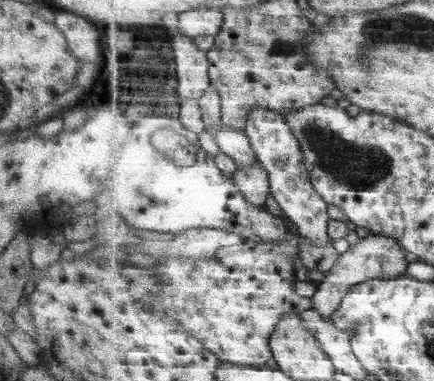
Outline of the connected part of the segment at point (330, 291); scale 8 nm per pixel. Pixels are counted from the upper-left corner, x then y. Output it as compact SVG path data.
M371 232L365 238L351 246L342 253L339 263L325 276L320 277L319 289L314 297L315 308L319 313L333 322L333 314L342 304L343 298L350 292L353 286L374 279L395 279L408 275L410 260L408 251L397 238Z

